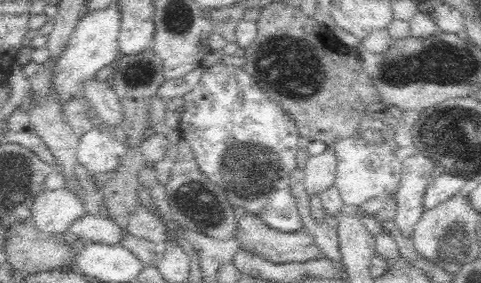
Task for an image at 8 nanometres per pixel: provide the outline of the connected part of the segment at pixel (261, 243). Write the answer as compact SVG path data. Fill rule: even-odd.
M246 213L237 222L235 237L238 239L239 248L249 250L262 258L268 259L274 264L284 264L287 262L304 262L321 258L321 248L316 244L316 239L312 237L310 231L306 229L298 232L280 232L266 225L258 216Z

